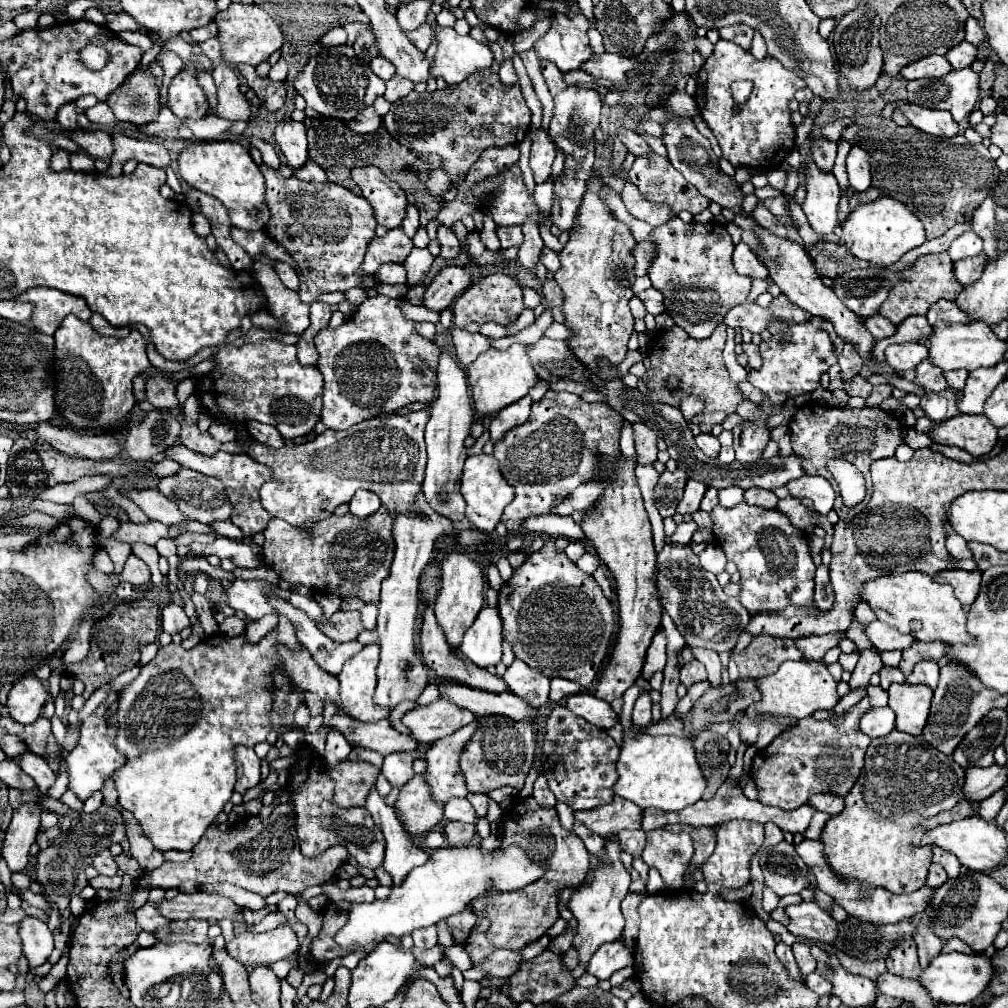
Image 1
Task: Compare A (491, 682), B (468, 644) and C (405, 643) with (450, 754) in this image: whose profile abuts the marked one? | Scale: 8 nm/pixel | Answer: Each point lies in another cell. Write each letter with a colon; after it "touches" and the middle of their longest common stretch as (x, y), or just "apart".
A: apart
B: apart
C: apart

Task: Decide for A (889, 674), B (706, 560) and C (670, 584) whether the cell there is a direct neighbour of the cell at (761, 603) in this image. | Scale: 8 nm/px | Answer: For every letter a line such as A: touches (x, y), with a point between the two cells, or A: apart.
A: apart
B: touches (722, 550)
C: touches (743, 606)

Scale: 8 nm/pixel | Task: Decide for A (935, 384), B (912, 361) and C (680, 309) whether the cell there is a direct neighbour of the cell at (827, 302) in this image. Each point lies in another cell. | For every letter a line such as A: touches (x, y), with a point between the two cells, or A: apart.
A: touches (923, 386)
B: touches (890, 365)
C: apart

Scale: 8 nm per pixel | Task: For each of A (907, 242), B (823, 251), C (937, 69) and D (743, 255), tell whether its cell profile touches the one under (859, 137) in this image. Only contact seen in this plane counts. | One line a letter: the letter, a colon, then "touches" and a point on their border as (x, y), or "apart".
A: touches (911, 211)
B: apart
C: apart
D: apart

